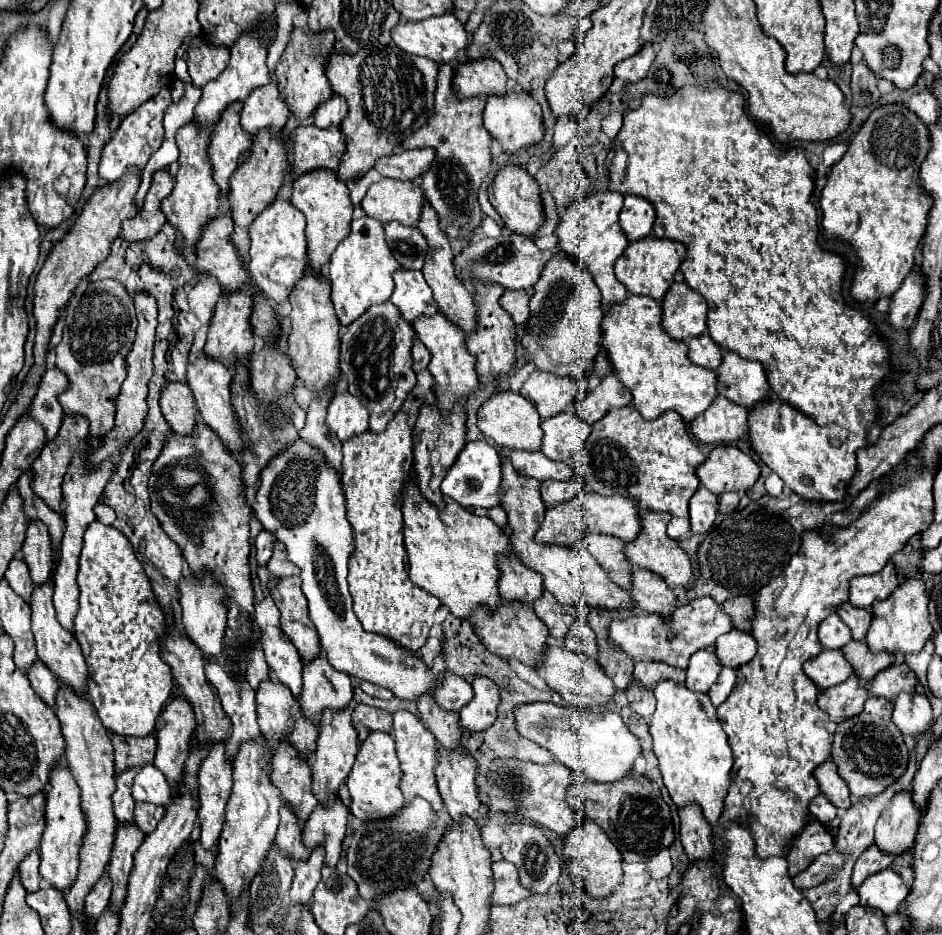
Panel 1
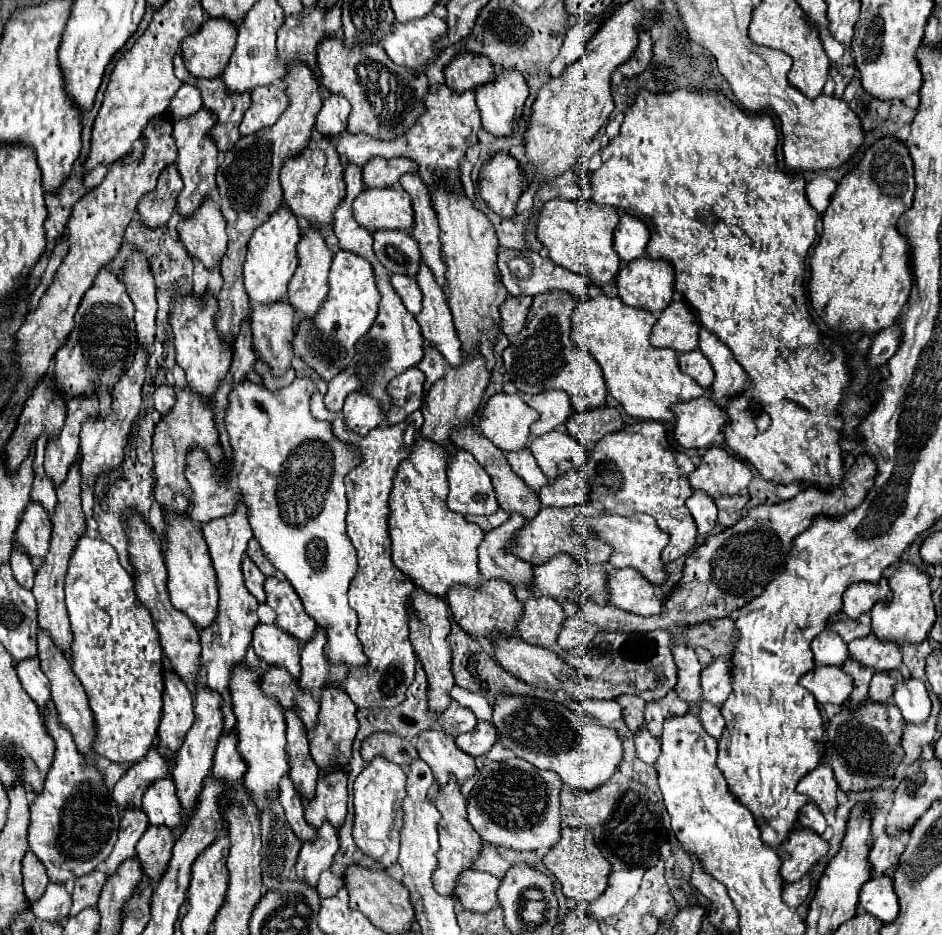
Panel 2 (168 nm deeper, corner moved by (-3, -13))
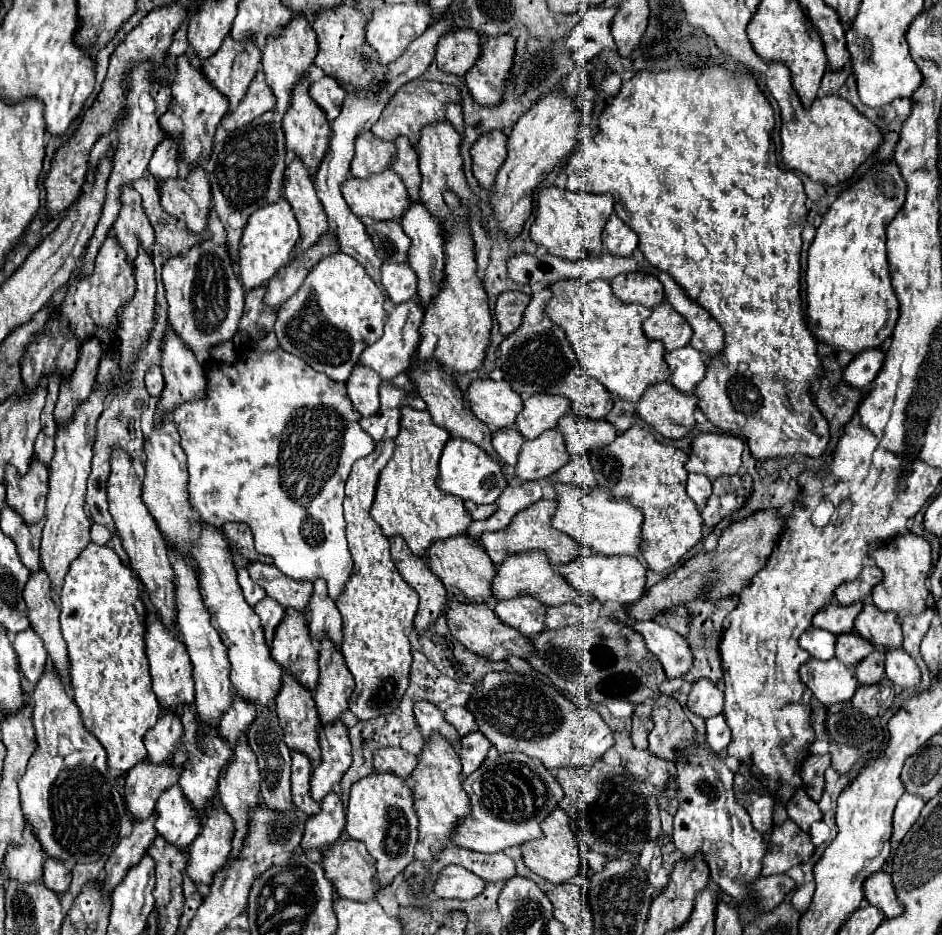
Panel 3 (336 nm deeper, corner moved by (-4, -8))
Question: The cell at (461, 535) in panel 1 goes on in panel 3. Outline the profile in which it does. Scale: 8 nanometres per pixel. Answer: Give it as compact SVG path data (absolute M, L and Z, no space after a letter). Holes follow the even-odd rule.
M405 406L401 410L401 430L395 438L395 454L379 474L379 486L371 508L371 516L379 522L383 534L387 538L401 536L421 560L427 558L429 548L437 540L463 536L473 522L461 498L439 494L439 488L435 486L435 474L439 474L437 464L447 440L449 432L435 426L429 412Z

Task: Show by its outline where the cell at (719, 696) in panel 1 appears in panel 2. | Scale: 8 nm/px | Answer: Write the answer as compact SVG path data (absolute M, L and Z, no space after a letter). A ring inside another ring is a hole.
M702 703L700 707L700 721L702 721L702 727L704 731L714 737L716 741L722 737L722 731L724 731L724 719L720 715L720 707L714 707L710 703Z

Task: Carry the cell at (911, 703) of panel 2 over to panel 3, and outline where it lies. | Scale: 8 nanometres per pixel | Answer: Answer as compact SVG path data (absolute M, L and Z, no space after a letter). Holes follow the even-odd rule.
M903 648L885 654L885 676L905 690L919 690L921 686L919 666Z

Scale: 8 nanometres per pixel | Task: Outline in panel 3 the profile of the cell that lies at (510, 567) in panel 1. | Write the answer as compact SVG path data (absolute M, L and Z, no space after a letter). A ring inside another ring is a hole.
M523 482L521 486L507 486L501 496L497 498L497 512L481 522L473 522L471 530L467 530L467 536L475 542L481 540L483 532L499 532L505 530L513 516L535 504L537 500L543 498L543 490L537 482Z

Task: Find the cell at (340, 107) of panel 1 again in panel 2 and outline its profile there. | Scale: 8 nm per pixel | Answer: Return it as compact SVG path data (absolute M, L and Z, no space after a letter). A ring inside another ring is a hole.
M328 95L322 101L322 109L316 115L314 129L322 135L340 135L348 127L348 115L350 115L350 103L342 95Z

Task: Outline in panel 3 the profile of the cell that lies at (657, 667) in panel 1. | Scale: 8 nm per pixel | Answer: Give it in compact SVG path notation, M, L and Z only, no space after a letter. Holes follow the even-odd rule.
M661 694L653 704L651 718L655 726L649 734L649 750L655 756L675 760L679 748L691 746L695 742L695 728L673 696Z

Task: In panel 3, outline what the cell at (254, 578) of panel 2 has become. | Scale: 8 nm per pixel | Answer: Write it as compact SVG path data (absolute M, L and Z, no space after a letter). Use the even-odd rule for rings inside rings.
M241 566L241 568L237 570L237 578L239 578L239 586L243 588L243 596L245 596L245 600L247 600L251 606L255 606L257 602L261 602L261 600L267 596L265 590L251 580L247 566Z

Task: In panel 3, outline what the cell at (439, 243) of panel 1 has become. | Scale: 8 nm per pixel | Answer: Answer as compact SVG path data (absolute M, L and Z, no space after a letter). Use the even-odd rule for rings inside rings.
M397 138L397 156L395 162L391 162L391 168L401 176L409 198L419 202L419 188L421 188L421 172L419 172L419 156L415 154L415 148L407 142L407 138Z

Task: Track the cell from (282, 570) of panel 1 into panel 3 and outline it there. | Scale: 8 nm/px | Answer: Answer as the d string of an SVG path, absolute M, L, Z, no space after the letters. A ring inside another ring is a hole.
M227 522L223 526L223 534L229 540L231 546L235 546L239 550L239 554L243 558L247 558L249 562L263 562L263 564L271 564L271 558L263 558L261 554L257 554L255 546L253 546L253 534L251 528L247 524L239 524L239 522Z

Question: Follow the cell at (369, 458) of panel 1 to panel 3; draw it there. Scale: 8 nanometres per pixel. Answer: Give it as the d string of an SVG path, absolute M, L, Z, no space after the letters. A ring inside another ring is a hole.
M395 438L381 440L375 450L355 462L345 484L345 522L349 550L355 560L353 574L345 584L343 596L337 600L337 608L343 616L343 646L341 654L347 668L355 678L355 692L349 702L349 710L359 720L375 718L395 710L409 684L411 670L411 644L409 634L413 630L413 616L417 610L415 590L397 572L391 562L389 540L383 538L379 524L371 518L371 506L379 482L379 472L391 460L395 450Z

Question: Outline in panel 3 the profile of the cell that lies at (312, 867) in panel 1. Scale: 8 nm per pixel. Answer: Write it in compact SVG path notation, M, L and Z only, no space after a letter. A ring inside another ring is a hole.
M331 792L323 798L321 812L307 820L301 848L309 852L309 850L321 850L323 846L331 846L337 842L343 830L345 830L343 802L337 792Z

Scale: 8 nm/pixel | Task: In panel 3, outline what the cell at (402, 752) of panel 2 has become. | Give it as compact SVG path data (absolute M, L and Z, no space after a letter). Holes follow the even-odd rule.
M379 748L373 754L373 766L377 772L395 772L401 778L409 778L417 766L417 756L405 752L403 748Z

